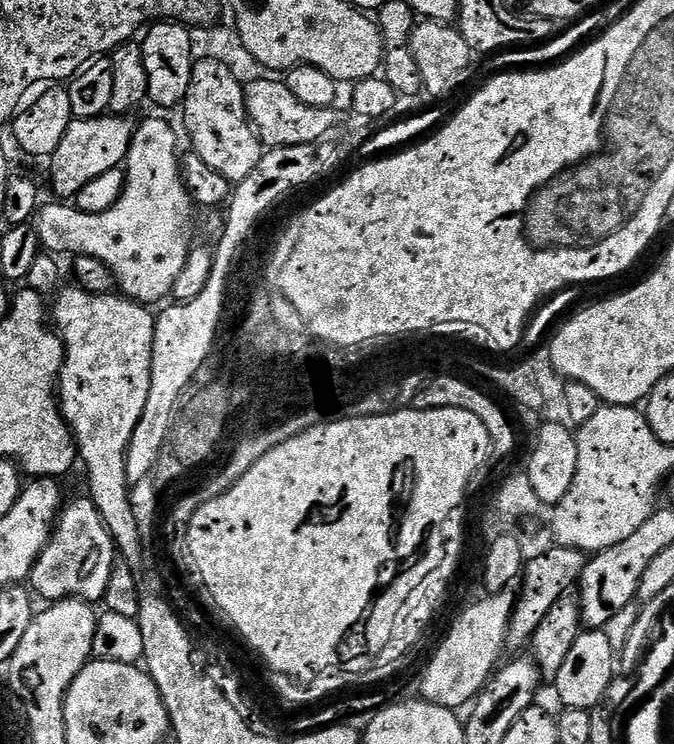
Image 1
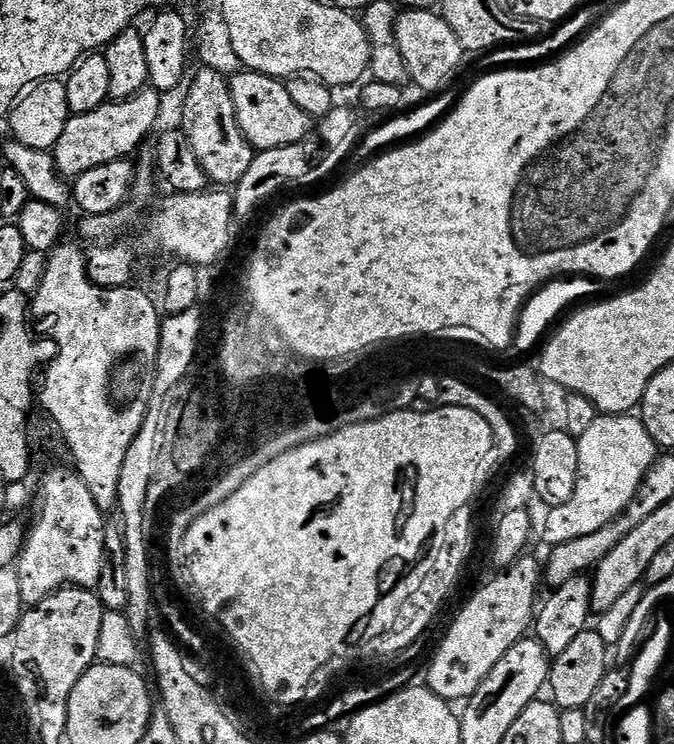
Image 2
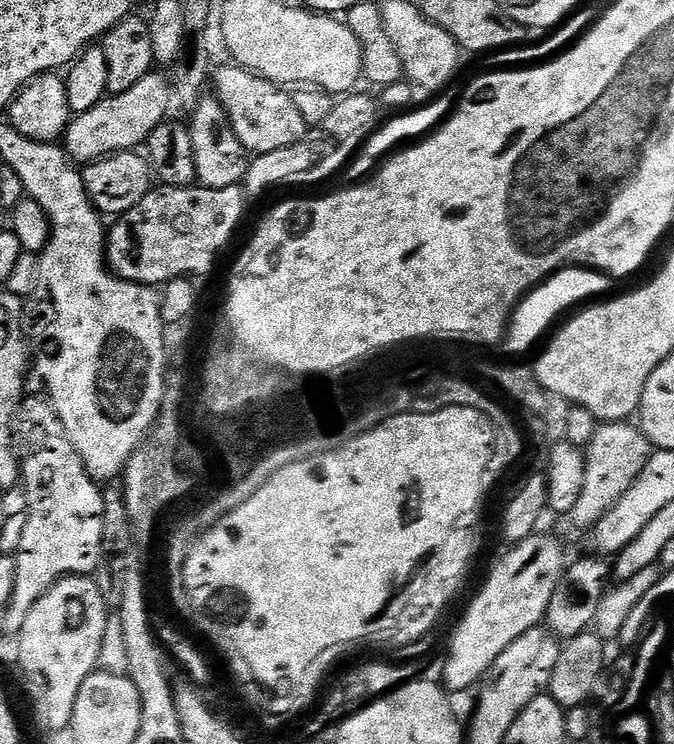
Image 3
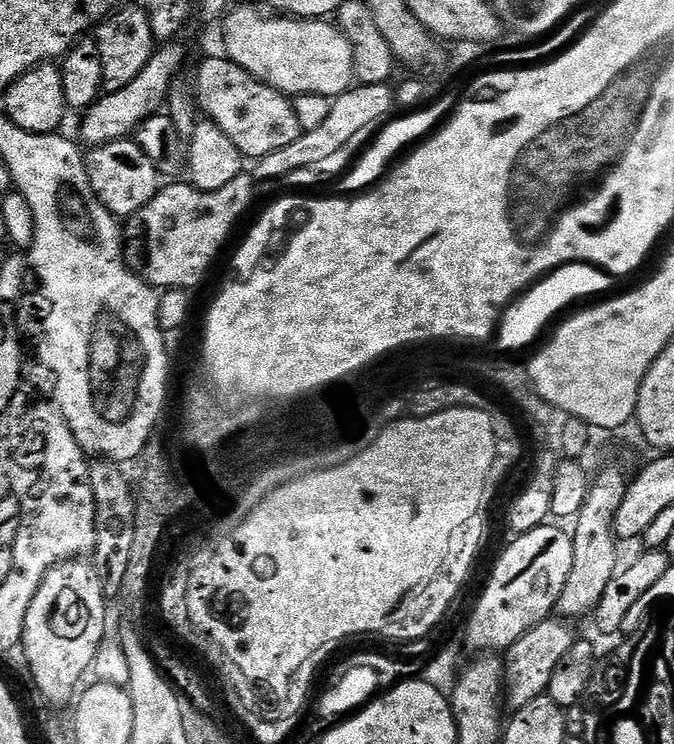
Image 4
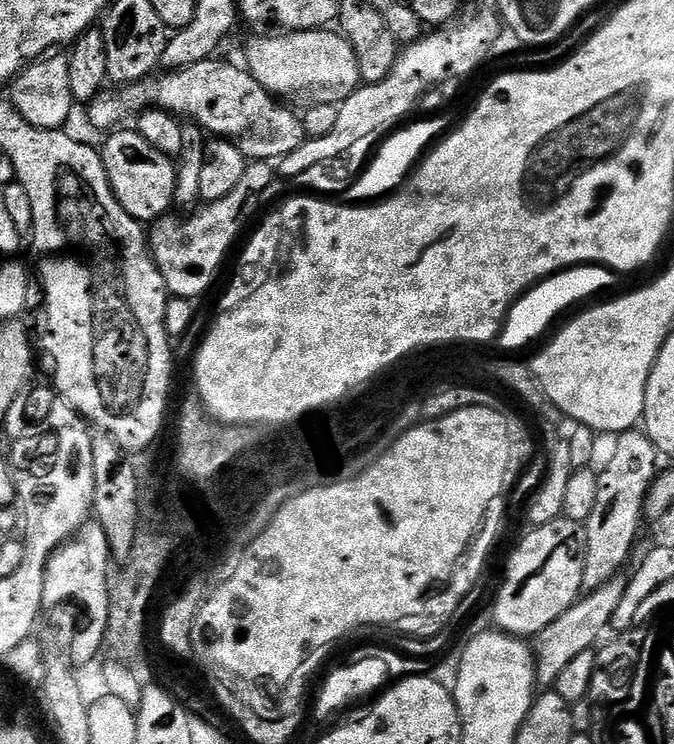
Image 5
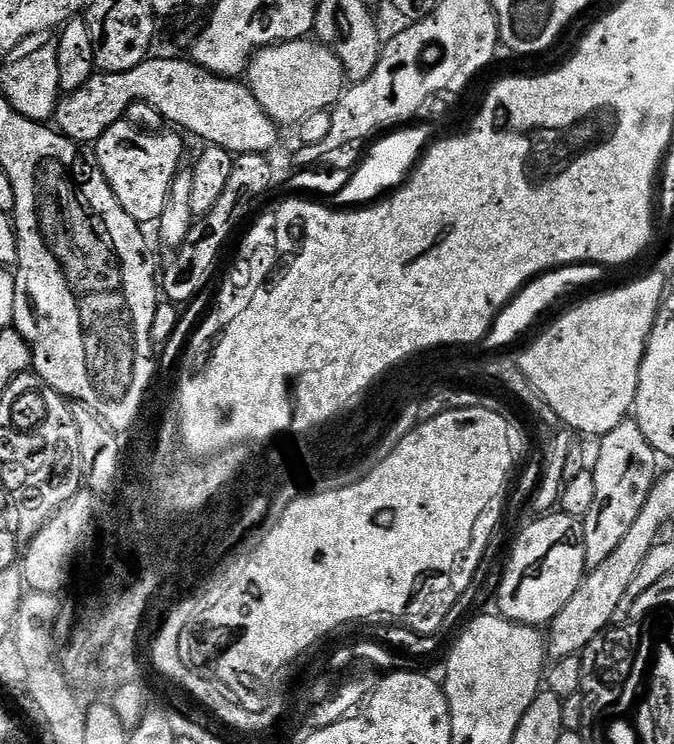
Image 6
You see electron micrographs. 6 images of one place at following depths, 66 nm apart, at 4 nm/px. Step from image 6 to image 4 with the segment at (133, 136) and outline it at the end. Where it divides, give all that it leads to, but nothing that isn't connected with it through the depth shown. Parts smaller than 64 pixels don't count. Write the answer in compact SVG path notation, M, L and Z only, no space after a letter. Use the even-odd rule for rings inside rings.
M125 138L93 147L86 159L94 194L117 218L129 218L142 210L162 187L160 172L154 162L146 158L142 146L138 146L135 139Z

